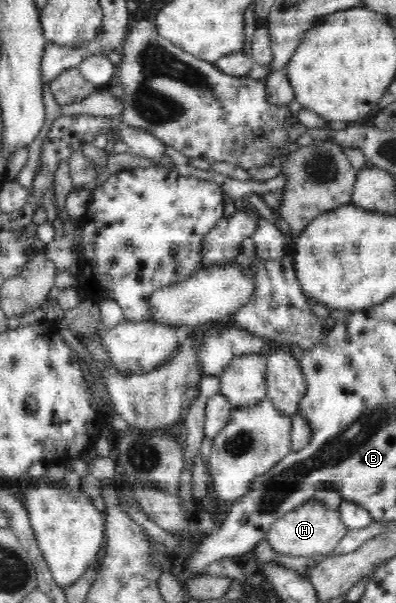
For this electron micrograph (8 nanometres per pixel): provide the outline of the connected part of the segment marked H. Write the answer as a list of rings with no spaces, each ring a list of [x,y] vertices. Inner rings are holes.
[[[312,498],[305,505],[299,506],[297,510],[291,510],[285,516],[281,516],[273,524],[266,539],[271,549],[279,555],[289,557],[325,555],[327,557],[345,537],[347,530],[347,526],[341,521],[339,510],[332,510]]]

